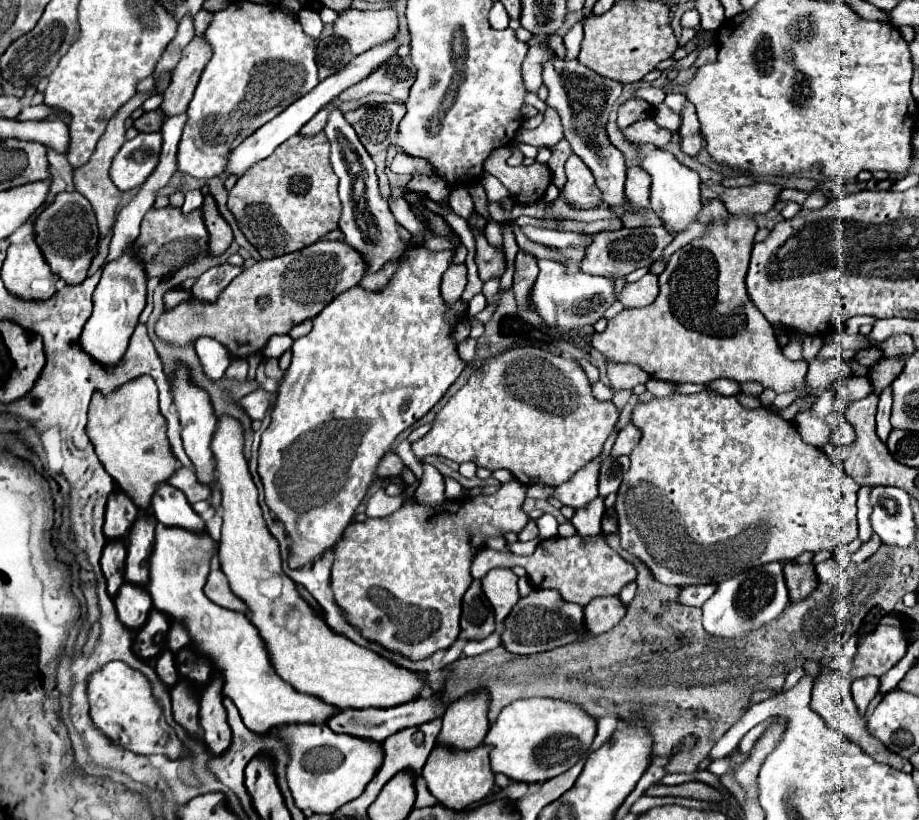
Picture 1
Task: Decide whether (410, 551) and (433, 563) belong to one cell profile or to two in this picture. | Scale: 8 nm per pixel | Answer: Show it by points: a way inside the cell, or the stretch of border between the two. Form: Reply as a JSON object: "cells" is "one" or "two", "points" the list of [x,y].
{"cells":"one","points":[[421,559]]}

